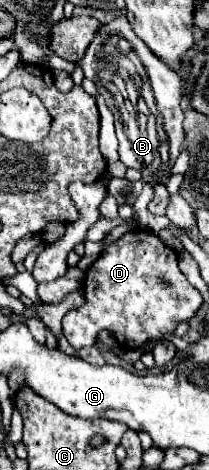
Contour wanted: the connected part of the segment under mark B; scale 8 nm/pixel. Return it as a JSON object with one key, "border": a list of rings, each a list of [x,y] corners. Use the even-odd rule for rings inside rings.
{"border":[[[118,16],[114,18],[110,24],[102,26],[96,34],[96,38],[92,40],[90,48],[84,54],[84,60],[80,62],[80,68],[84,70],[84,78],[96,82],[98,92],[106,98],[106,106],[112,110],[114,114],[114,124],[116,124],[116,138],[118,138],[118,154],[120,160],[142,172],[142,182],[162,182],[166,184],[166,180],[170,178],[170,168],[174,164],[174,160],[180,154],[180,146],[184,142],[184,128],[182,128],[182,108],[180,108],[180,100],[182,100],[182,78],[178,76],[178,72],[174,72],[170,66],[166,66],[132,30],[130,22],[126,20],[126,16]],[[108,36],[122,36],[124,40],[130,42],[132,50],[136,52],[136,56],[142,60],[146,74],[148,74],[148,82],[152,86],[154,98],[156,98],[156,114],[152,114],[148,108],[122,108],[122,104],[130,104],[130,100],[126,96],[112,96],[106,88],[102,88],[102,50],[106,46],[106,38]]]}

